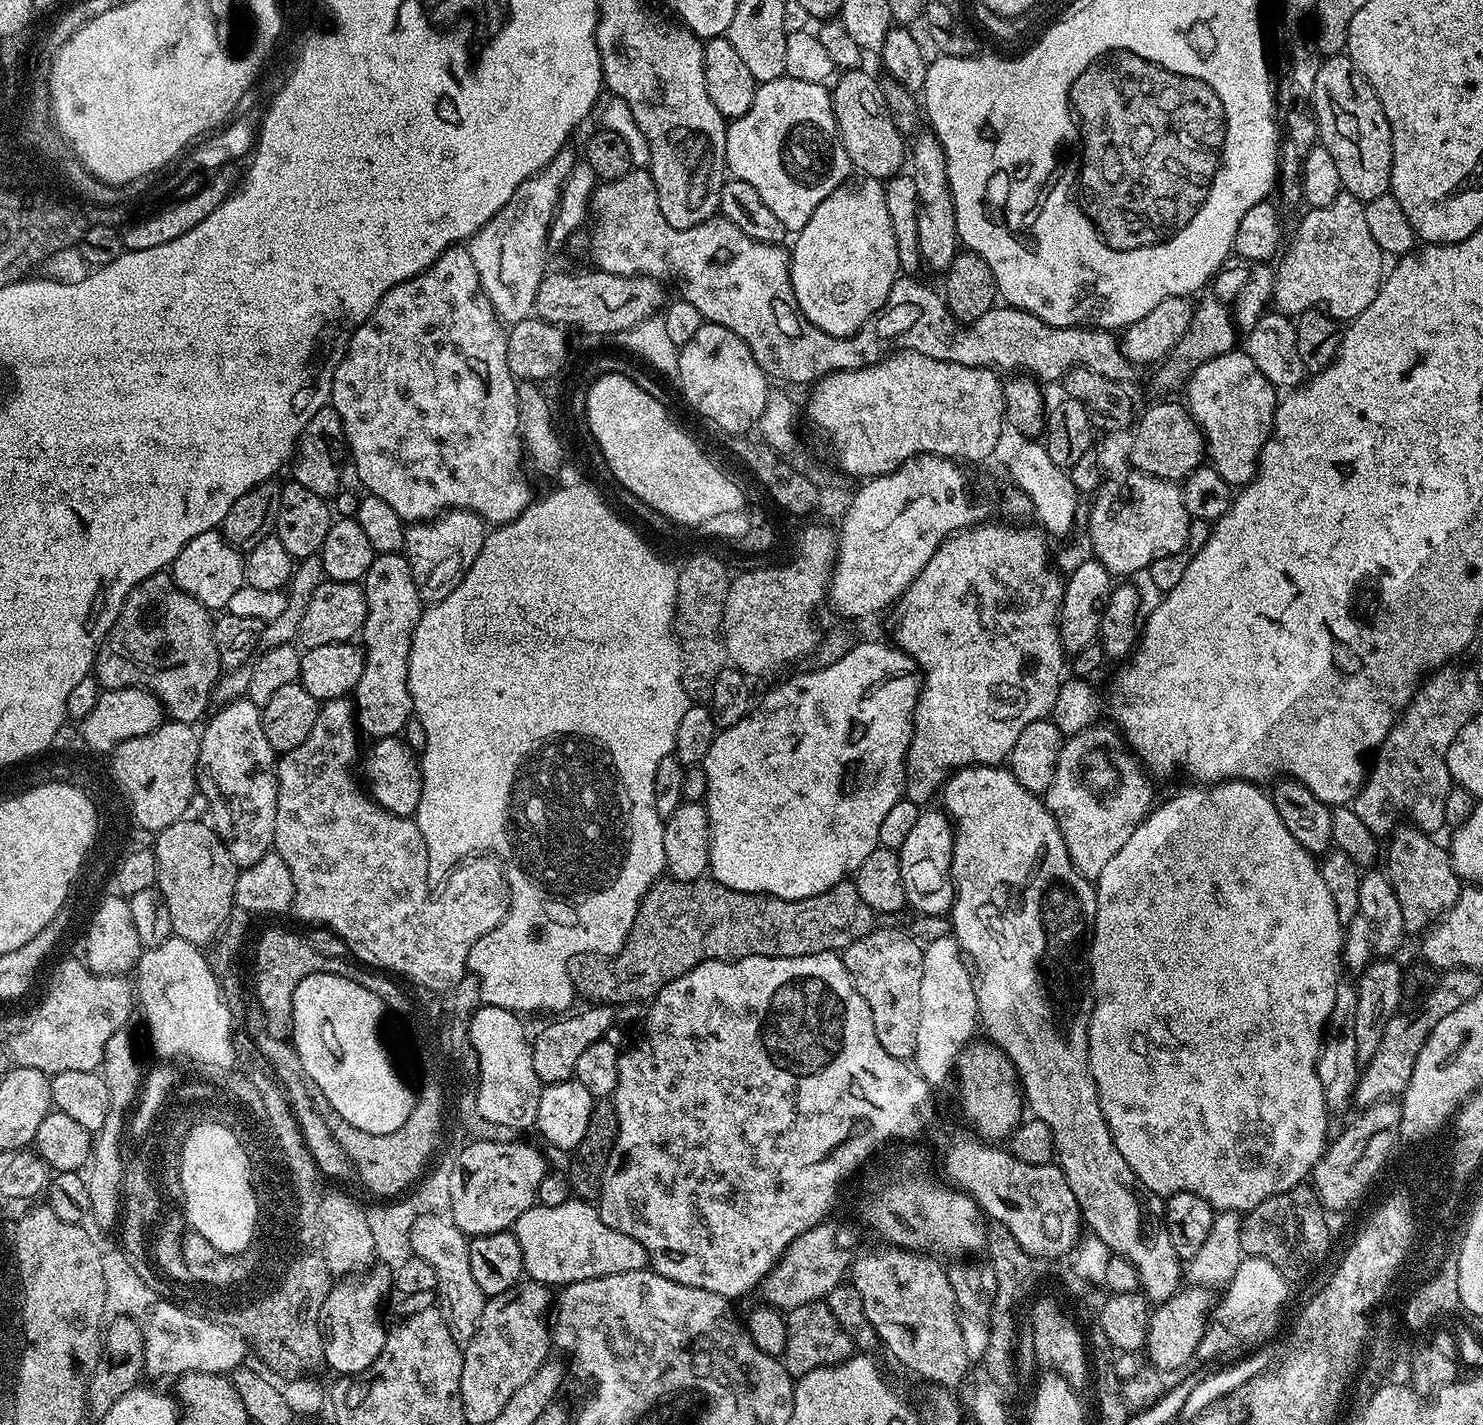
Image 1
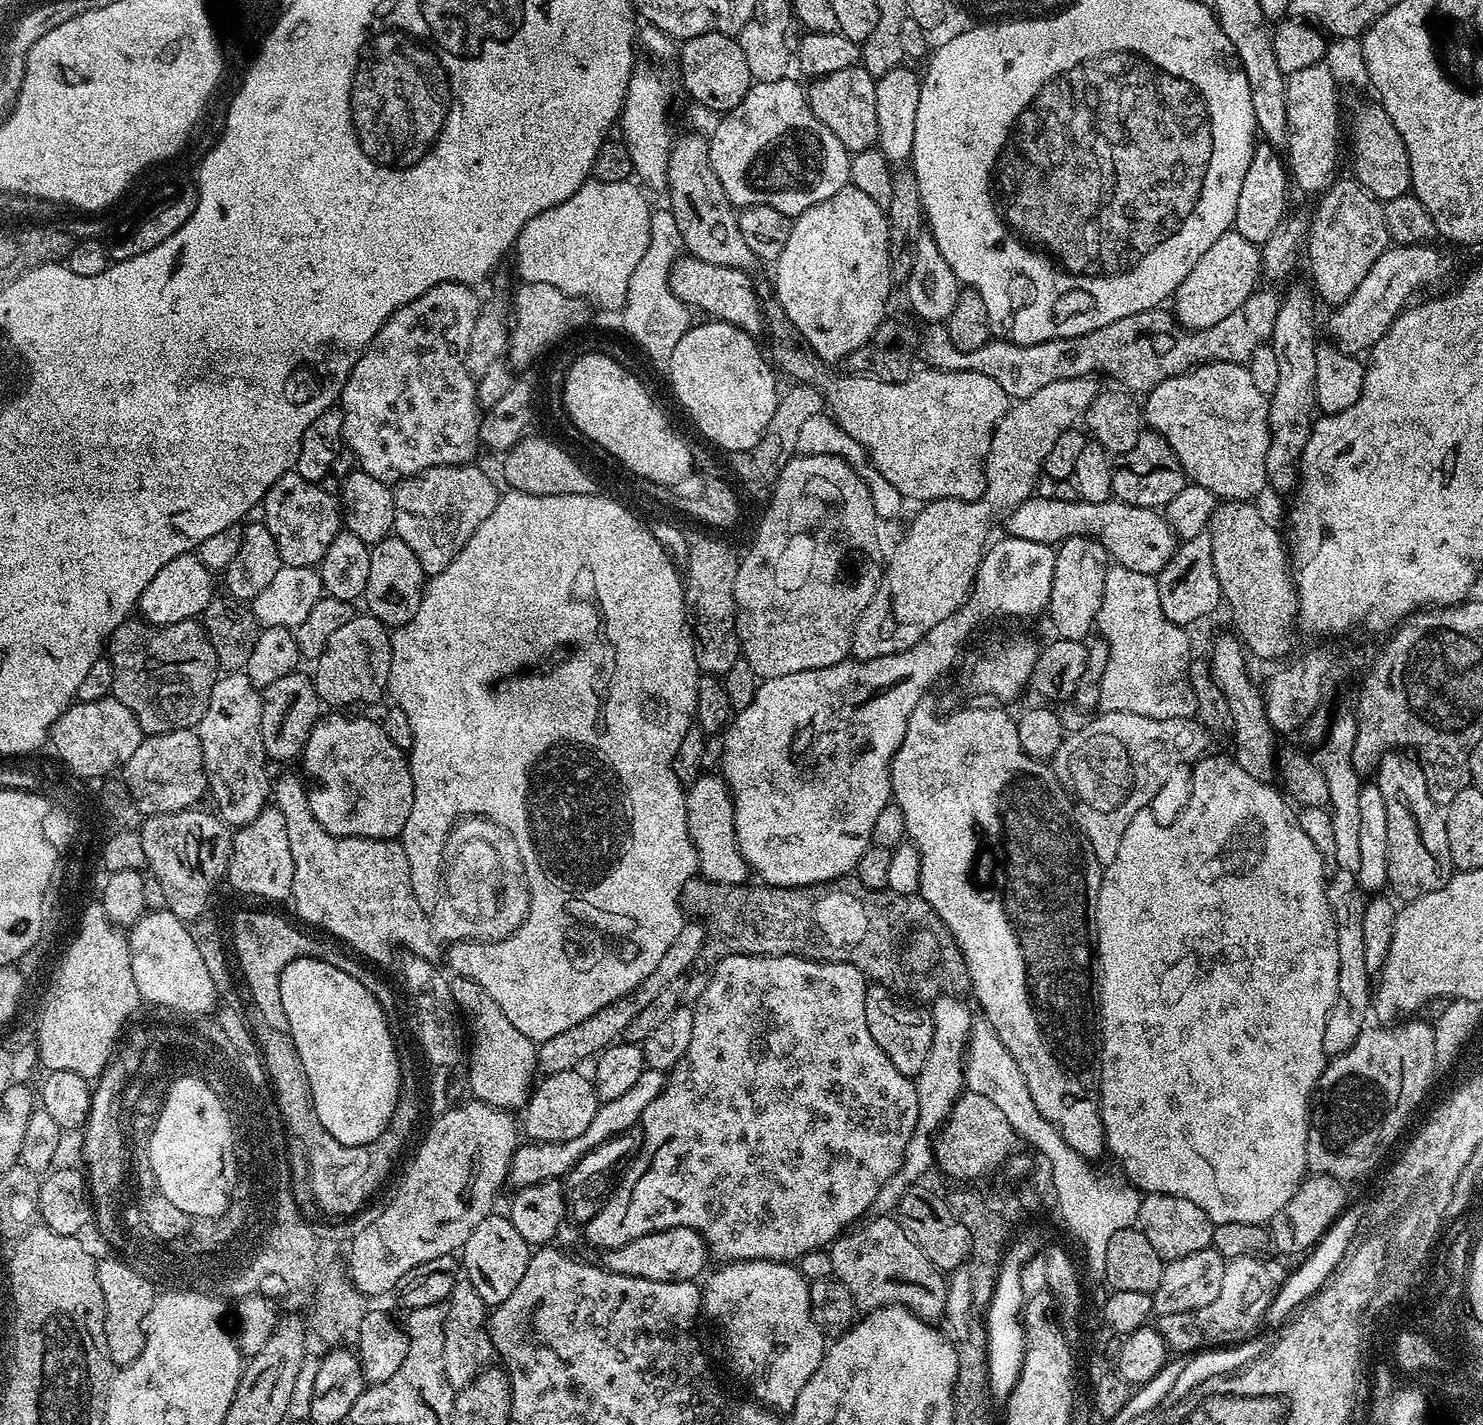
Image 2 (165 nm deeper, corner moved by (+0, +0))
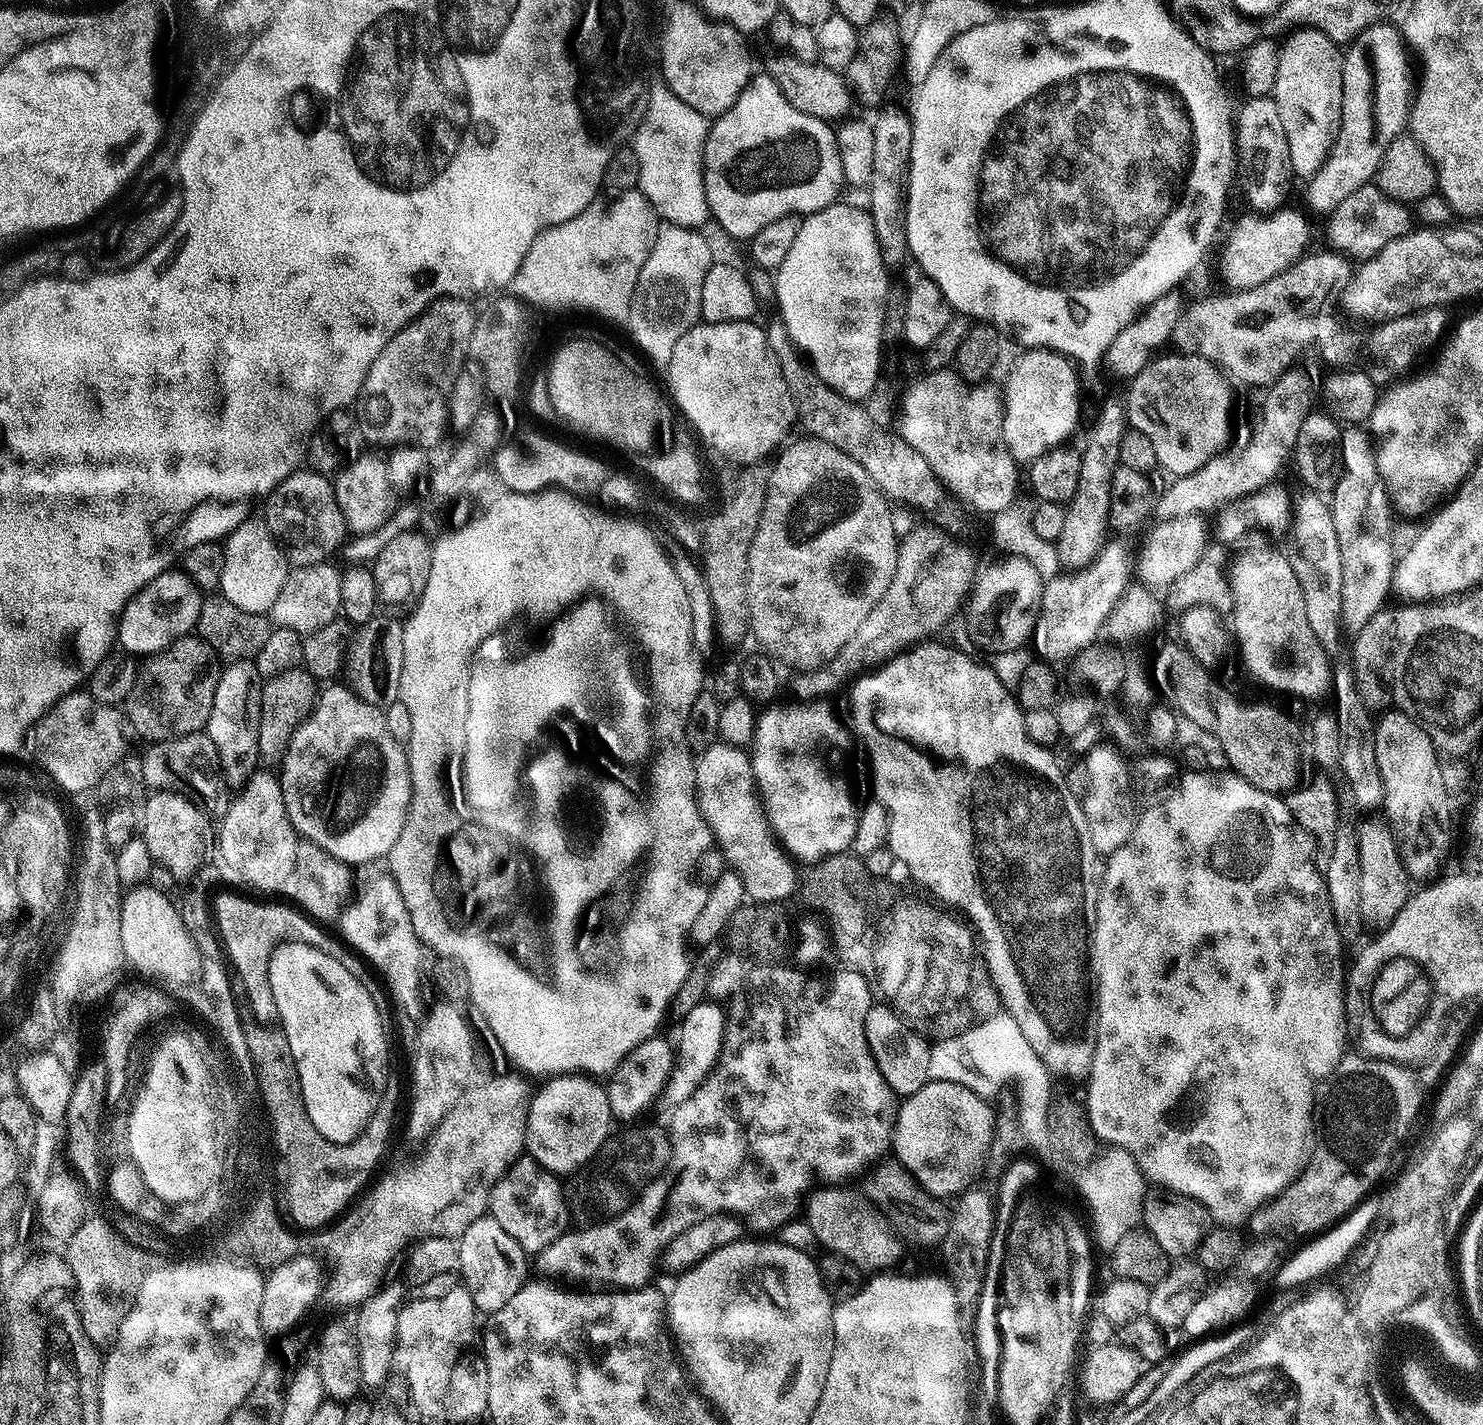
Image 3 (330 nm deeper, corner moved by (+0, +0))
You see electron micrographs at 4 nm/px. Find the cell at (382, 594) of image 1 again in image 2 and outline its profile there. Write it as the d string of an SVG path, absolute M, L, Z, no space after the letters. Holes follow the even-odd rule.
M396 535L371 545L370 548L370 578L366 578L366 590L363 603L368 603L367 611L395 630L410 622L418 610L424 597L426 577L414 550L406 546Z

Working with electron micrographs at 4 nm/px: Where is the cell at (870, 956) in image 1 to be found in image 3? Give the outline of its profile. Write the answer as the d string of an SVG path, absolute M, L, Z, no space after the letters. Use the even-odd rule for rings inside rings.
M883 1002L873 1003L866 1014L864 1038L868 1050L888 1088L897 1097L914 1094L922 1085L928 1083L928 1053L930 1044L919 1031L913 1031L896 1011Z

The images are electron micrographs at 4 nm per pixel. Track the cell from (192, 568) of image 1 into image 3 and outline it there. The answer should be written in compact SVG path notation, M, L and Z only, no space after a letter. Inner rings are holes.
M183 571L163 572L129 600L117 623L115 639L123 651L137 658L147 658L189 635L196 627L203 605L202 590Z

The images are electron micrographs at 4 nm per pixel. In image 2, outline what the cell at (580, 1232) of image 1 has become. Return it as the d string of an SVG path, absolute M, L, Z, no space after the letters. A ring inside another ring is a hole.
M667 1228L661 1232L651 1232L642 1238L636 1238L621 1248L614 1248L603 1253L603 1267L609 1272L626 1274L634 1278L646 1278L654 1282L667 1280L695 1281L696 1275L710 1261L708 1243L693 1228Z

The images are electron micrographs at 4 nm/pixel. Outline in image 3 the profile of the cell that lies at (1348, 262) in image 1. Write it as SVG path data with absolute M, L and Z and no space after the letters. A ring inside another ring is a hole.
M1375 183L1367 184L1362 190L1354 190L1354 194L1346 198L1346 202L1342 202L1331 212L1330 220L1332 220L1331 247L1349 258L1376 256L1378 250L1386 246L1386 242L1394 242L1394 238L1405 236L1414 228L1413 209L1387 196L1381 188L1376 187Z

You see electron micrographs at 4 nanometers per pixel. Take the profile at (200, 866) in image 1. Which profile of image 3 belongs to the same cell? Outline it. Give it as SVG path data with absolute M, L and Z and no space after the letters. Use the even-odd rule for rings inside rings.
M180 792L151 793L143 803L140 822L140 835L149 847L153 861L164 864L174 875L193 873L205 861L209 817Z

